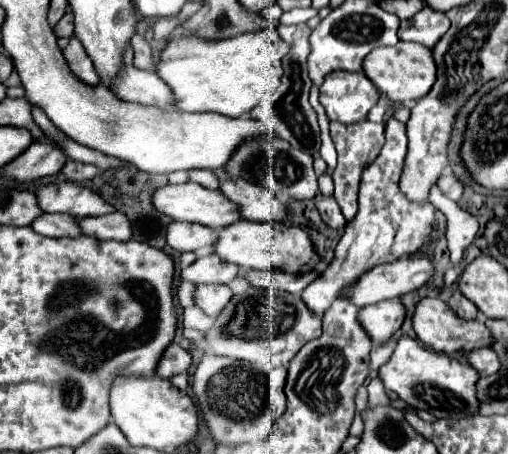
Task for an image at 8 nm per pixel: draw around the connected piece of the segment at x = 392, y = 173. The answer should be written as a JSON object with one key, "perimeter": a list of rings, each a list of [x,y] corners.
{"perimeter":[[[390,117],[386,123],[386,143],[376,157],[376,161],[362,173],[360,195],[358,195],[358,215],[346,225],[344,235],[336,247],[334,261],[320,273],[320,277],[310,283],[302,299],[316,313],[322,315],[330,303],[340,295],[340,289],[352,281],[356,281],[364,271],[388,263],[400,257],[408,257],[422,247],[426,241],[432,223],[434,223],[434,207],[430,203],[412,203],[400,191],[400,175],[404,167],[404,155],[408,153],[406,139],[406,123]]]}

